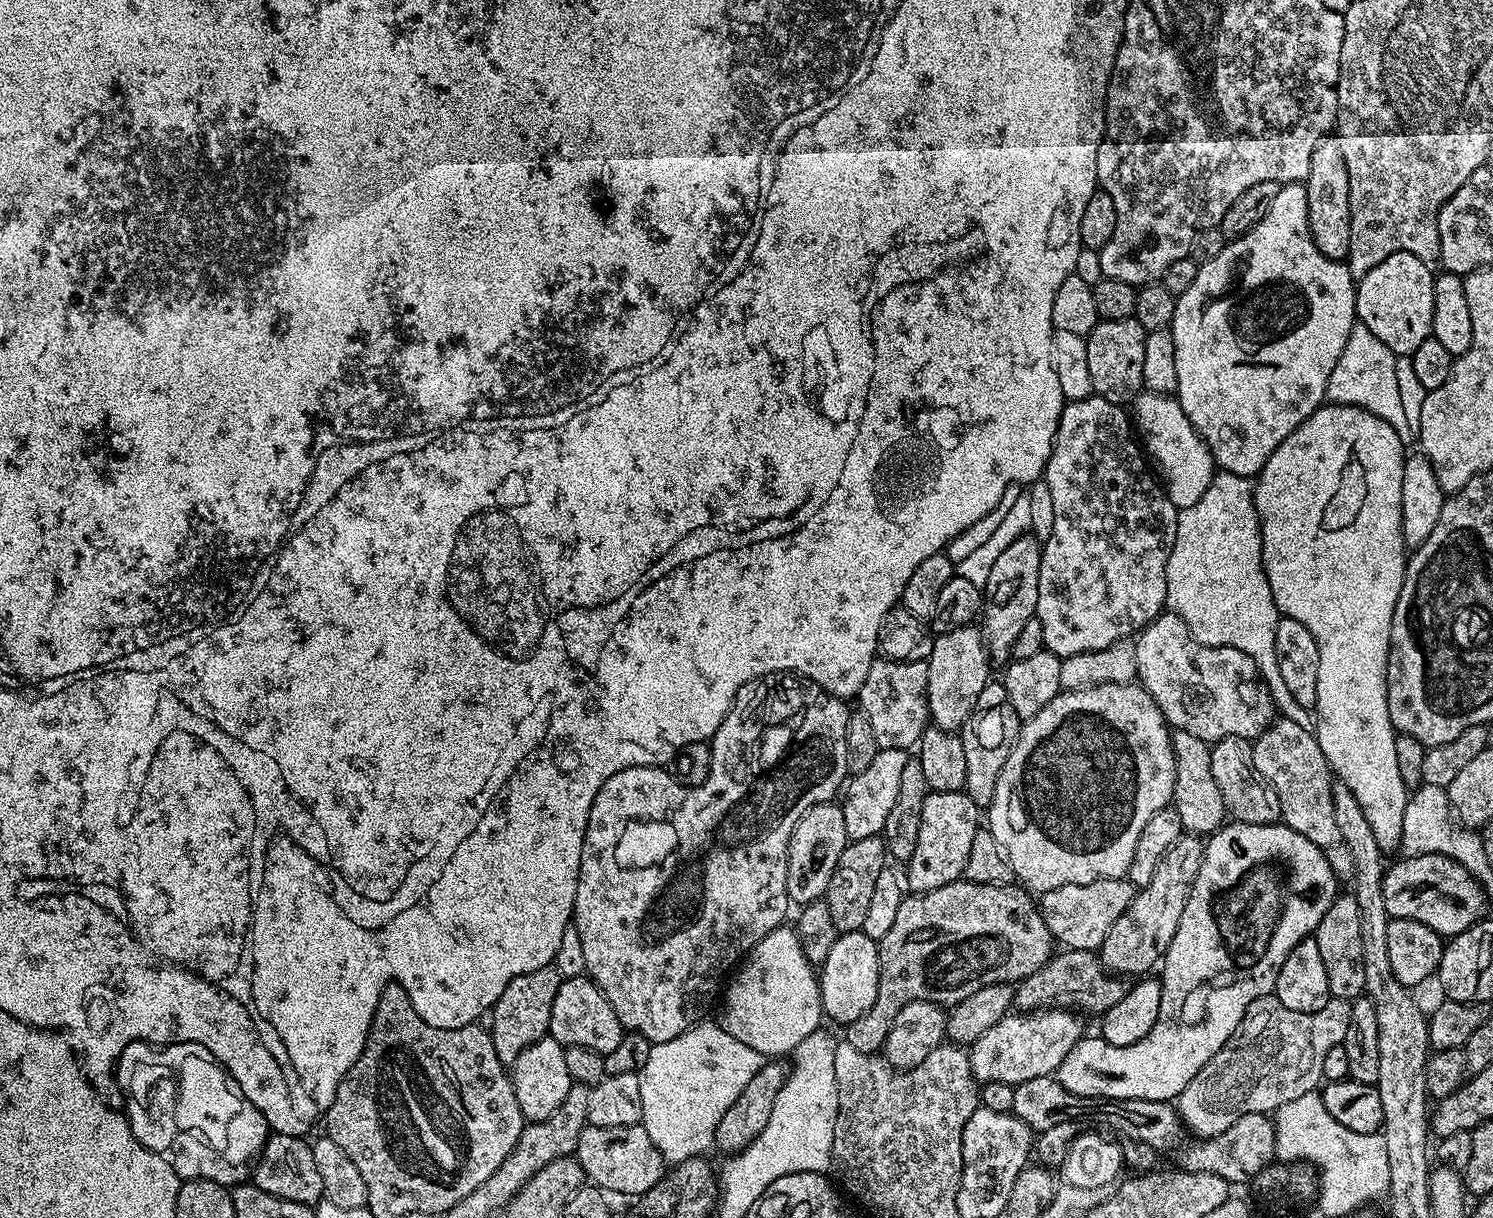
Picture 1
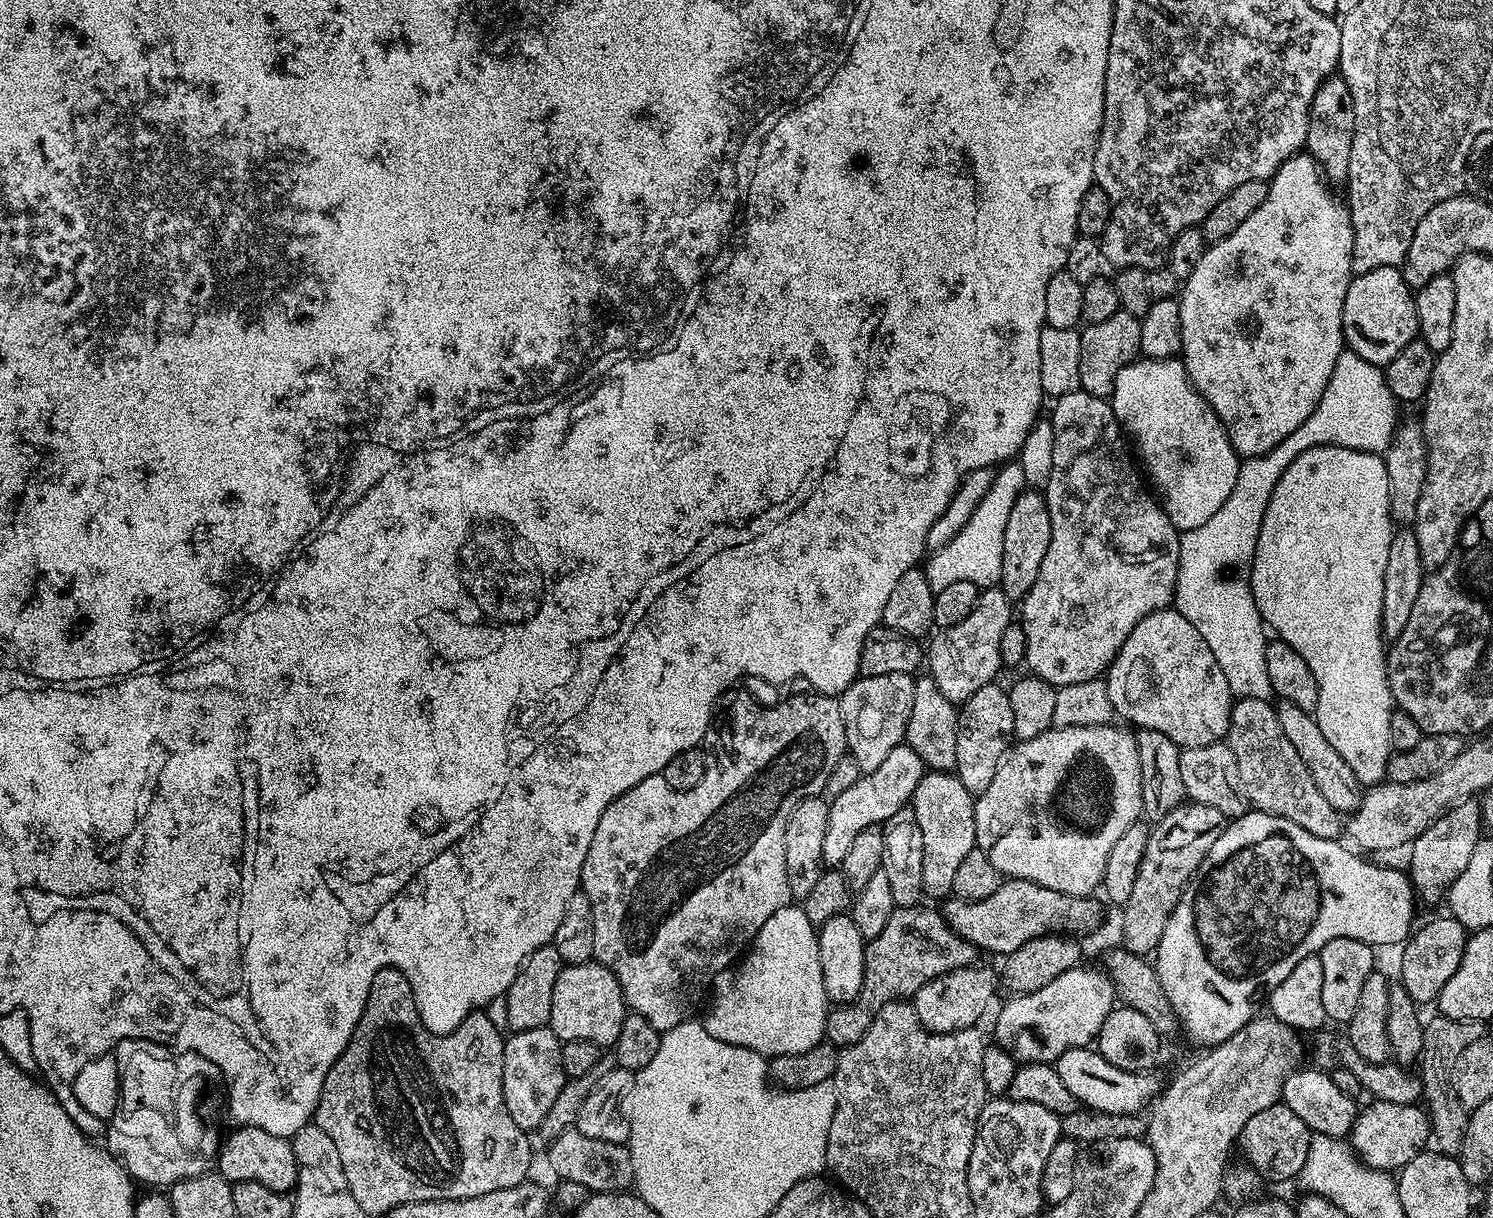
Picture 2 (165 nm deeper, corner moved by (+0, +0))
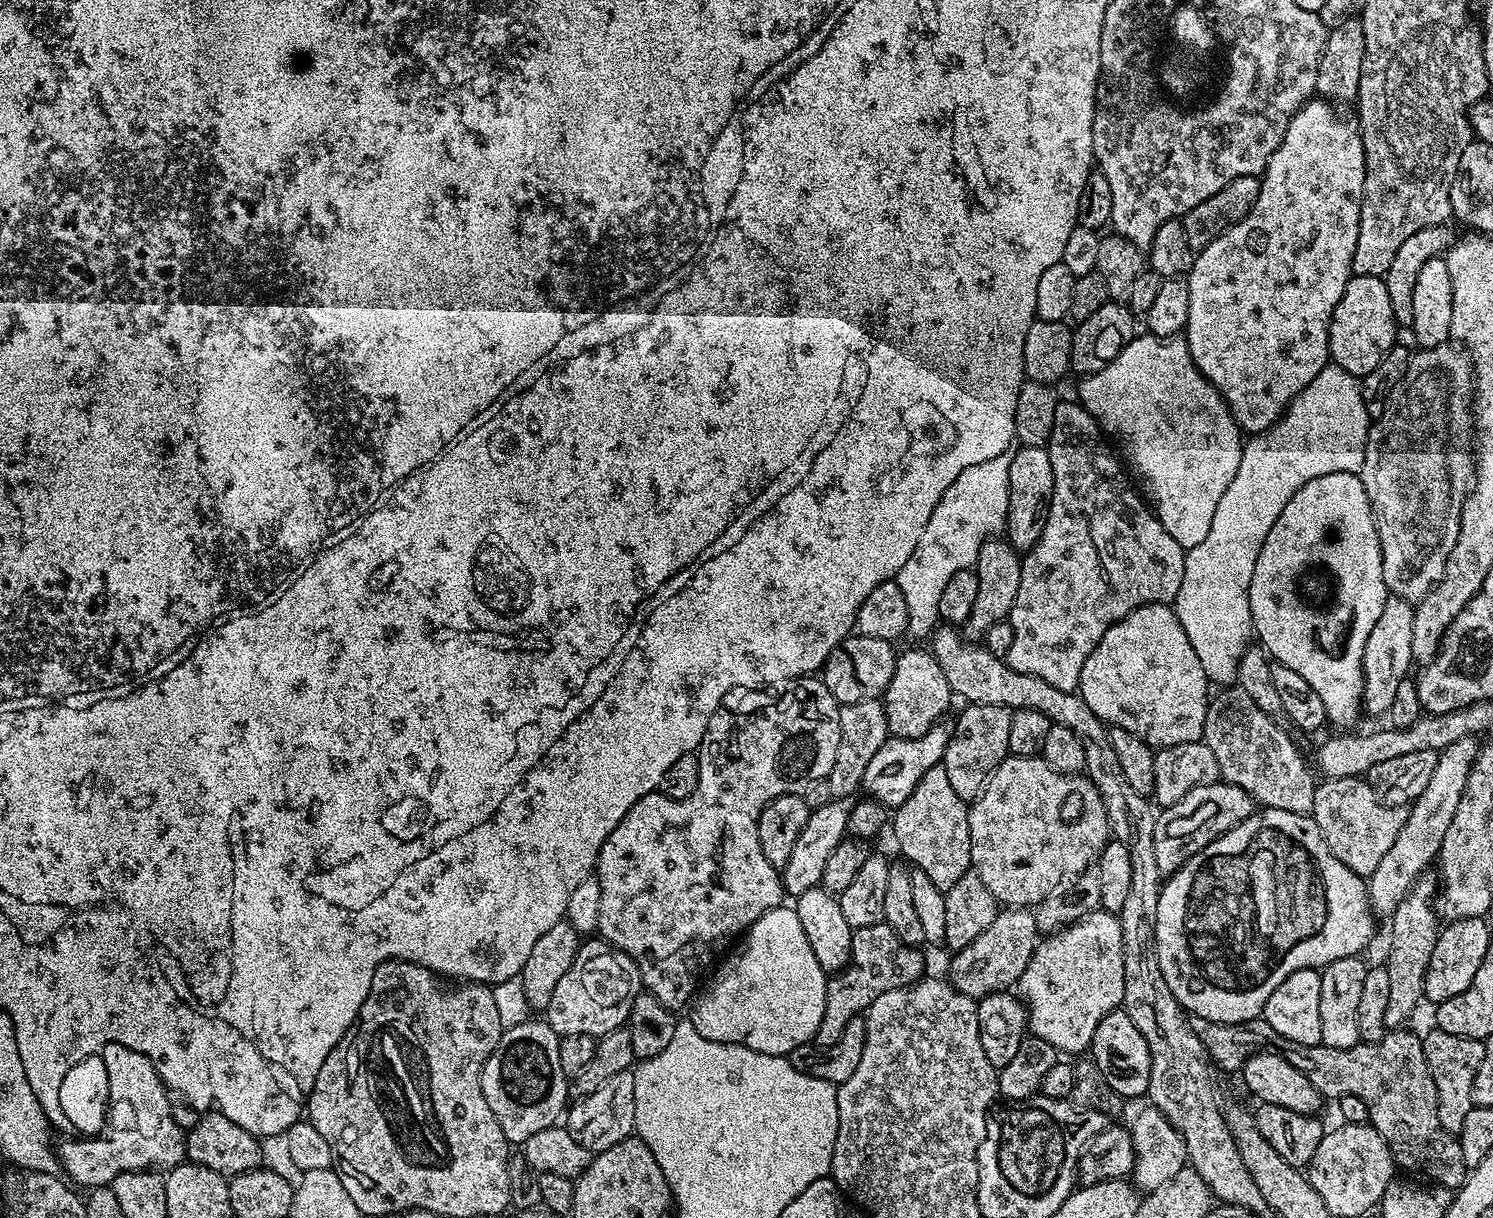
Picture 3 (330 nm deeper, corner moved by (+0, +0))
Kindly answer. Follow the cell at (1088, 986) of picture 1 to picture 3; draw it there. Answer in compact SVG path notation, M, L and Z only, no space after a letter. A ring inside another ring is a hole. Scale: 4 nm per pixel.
M1188 1016L1188 1024L1194 1034L1204 1044L1204 1051L1208 1053L1209 1061L1217 1069L1224 1072L1239 1073L1249 1060L1257 1054L1271 1049L1279 1056L1284 1056L1290 1066L1302 1070L1314 1082L1314 1086L1320 1091L1321 1097L1339 1098L1341 1096L1357 1096L1366 1102L1368 1107L1368 1119L1373 1128L1377 1128L1383 1134L1388 1143L1388 1148L1394 1153L1394 1159L1401 1169L1409 1168L1412 1172L1421 1172L1429 1176L1429 1181L1443 1186L1449 1190L1459 1189L1464 1183L1470 1169L1462 1158L1462 1146L1459 1139L1453 1133L1442 1130L1442 1121L1438 1119L1438 1094L1434 1086L1434 1078L1430 1074L1428 1059L1424 1053L1424 1042L1419 1035L1415 1036L1408 1030L1388 1030L1378 1042L1373 1044L1358 1043L1349 1048L1331 1048L1325 1044L1306 1046L1302 1042L1290 1042L1282 1038L1263 1018L1248 1020L1244 1024L1223 1024L1222 1022L1210 1022L1201 1016Z

